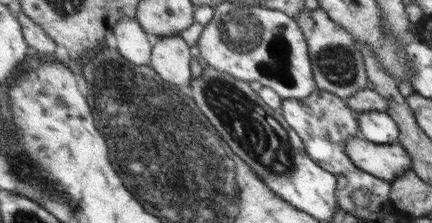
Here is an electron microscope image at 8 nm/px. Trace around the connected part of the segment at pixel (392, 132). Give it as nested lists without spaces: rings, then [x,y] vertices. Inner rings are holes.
[[[364,111],[359,114],[360,137],[377,145],[400,143],[400,129],[397,121],[387,112]]]

